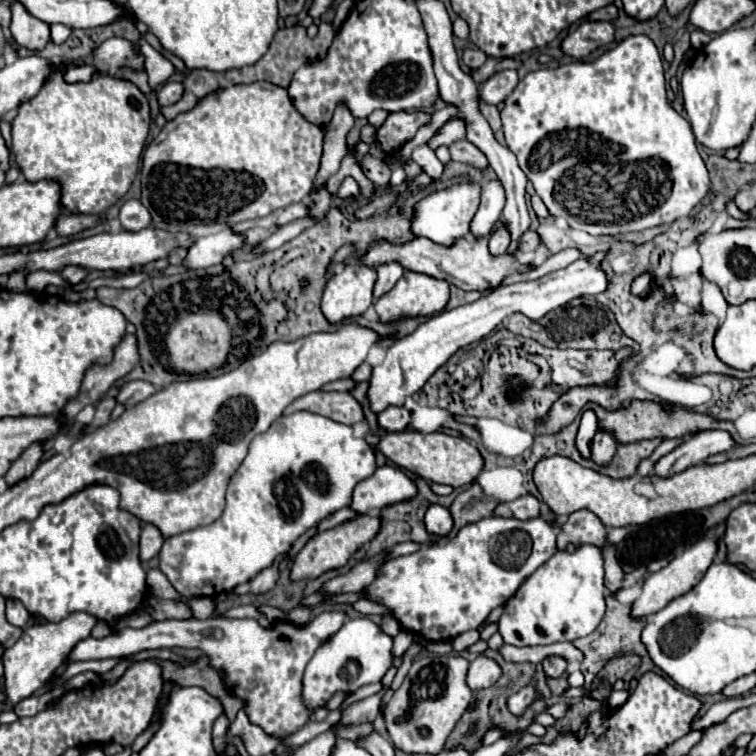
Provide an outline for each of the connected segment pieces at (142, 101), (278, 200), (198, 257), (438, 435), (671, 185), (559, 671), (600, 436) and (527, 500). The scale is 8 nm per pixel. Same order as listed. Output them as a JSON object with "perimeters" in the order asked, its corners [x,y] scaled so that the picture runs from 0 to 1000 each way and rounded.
{"perimeters":[[[[87,82],[77,85],[66,95],[66,101],[56,111],[56,119],[45,130],[40,130],[40,132],[34,132],[34,135],[29,135],[24,140],[24,151],[16,159],[16,201],[21,206],[21,217],[32,228],[34,238],[40,238],[40,241],[77,238],[79,241],[79,246],[82,246],[82,272],[87,278],[106,280],[106,283],[138,283],[148,270],[153,270],[169,254],[175,238],[180,235],[180,228],[183,228],[183,220],[185,220],[185,206],[188,206],[190,188],[193,188],[196,169],[198,169],[196,132],[193,132],[193,127],[172,106],[159,106],[159,103],[151,103],[151,101],[146,101],[140,95],[124,95],[124,101],[122,101],[119,108],[87,108],[85,98],[87,98]]],[[[341,106],[333,111],[310,111],[304,116],[286,119],[275,127],[270,127],[254,146],[235,151],[230,159],[220,161],[220,167],[212,172],[212,177],[196,190],[190,201],[185,241],[188,241],[188,262],[185,267],[196,275],[204,294],[217,294],[230,302],[241,302],[246,296],[312,296],[325,294],[336,288],[347,288],[360,283],[368,275],[378,275],[384,270],[394,270],[402,259],[410,257],[410,246],[415,238],[415,230],[421,228],[421,209],[426,206],[426,172],[423,167],[415,167],[405,161],[386,140],[381,122],[373,114]]],[[[299,302],[288,310],[257,317],[257,323],[249,328],[249,336],[246,336],[241,352],[246,357],[275,354],[275,352],[291,349],[296,339],[302,339],[304,333],[310,333],[315,328],[320,328],[320,312],[315,312]]],[[[526,571],[526,574],[511,574],[500,590],[500,595],[513,603],[521,614],[529,619],[542,622],[545,627],[571,635],[579,640],[593,640],[598,646],[622,640],[632,624],[638,622],[638,606],[616,579],[611,577],[593,577],[587,571],[574,571],[574,574],[556,574],[556,571]]],[[[849,45],[831,48],[815,63],[799,69],[786,82],[754,82],[754,85],[743,85],[738,90],[717,90],[717,93],[701,95],[693,106],[685,108],[680,122],[667,132],[667,143],[664,143],[661,153],[664,153],[664,172],[669,180],[669,193],[683,204],[685,220],[704,241],[709,257],[717,262],[725,280],[733,288],[746,288],[754,302],[772,304],[783,312],[820,312],[828,307],[847,307],[847,304],[873,299],[873,296],[889,296],[897,288],[913,286],[918,272],[923,272],[942,251],[942,238],[939,238],[937,222],[921,196],[921,183],[918,183],[915,167],[902,151],[897,151],[886,140],[886,135],[881,130],[881,106],[878,106],[876,77],[873,77],[870,63],[865,61],[865,56],[857,48],[849,48]]],[[[725,868],[717,873],[717,881],[722,894],[743,894],[749,889],[751,876],[743,868]]],[[[791,569],[791,574],[786,577],[786,585],[783,585],[783,608],[791,616],[804,616],[812,598],[815,598],[815,582],[804,571]]],[[[696,653],[696,656],[677,661],[677,664],[659,667],[653,675],[653,683],[667,683],[667,685],[677,683],[685,688],[698,688],[698,685],[709,685],[714,680],[712,669],[714,669],[714,664],[704,653]]]]}

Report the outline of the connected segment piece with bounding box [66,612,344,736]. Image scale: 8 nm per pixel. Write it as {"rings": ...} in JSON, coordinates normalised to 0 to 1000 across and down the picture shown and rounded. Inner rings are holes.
{"rings":[[[426,810],[402,828],[389,828],[386,823],[370,823],[362,831],[344,831],[339,820],[312,820],[312,817],[275,817],[275,820],[204,820],[190,831],[164,831],[148,836],[140,844],[111,844],[103,849],[87,876],[106,873],[138,873],[161,870],[188,860],[212,857],[265,857],[275,865],[278,878],[286,886],[299,889],[299,902],[310,910],[315,923],[325,926],[328,950],[347,960],[354,971],[381,971],[397,966],[410,947],[410,939],[399,931],[399,892],[415,860],[426,847],[437,844],[455,825],[452,810]]]}

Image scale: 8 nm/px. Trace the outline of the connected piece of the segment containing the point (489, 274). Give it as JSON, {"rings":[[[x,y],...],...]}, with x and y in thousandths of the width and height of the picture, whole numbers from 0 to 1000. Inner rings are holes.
{"rings":[[[545,315],[542,320],[534,323],[521,323],[516,317],[495,317],[484,336],[476,341],[476,347],[481,352],[505,352],[505,349],[516,349],[516,347],[526,347],[532,349],[534,357],[542,360],[556,360],[556,362],[566,362],[571,368],[579,370],[590,370],[611,384],[643,384],[643,381],[656,381],[677,357],[696,357],[698,352],[685,349],[683,339],[675,336],[664,336],[664,339],[651,339],[646,333],[643,325],[643,315],[635,317],[619,317],[619,315],[608,315],[595,325],[585,325],[571,320],[569,315]]]}

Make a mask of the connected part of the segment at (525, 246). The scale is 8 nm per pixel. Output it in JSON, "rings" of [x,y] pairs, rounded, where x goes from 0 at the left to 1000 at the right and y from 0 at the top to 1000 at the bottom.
{"rings":[[[698,304],[698,307],[693,307],[693,312],[688,315],[688,333],[706,331],[706,328],[712,328],[712,323],[714,323],[714,320],[717,320],[717,317],[714,317],[712,307],[704,307],[704,304]]]}

